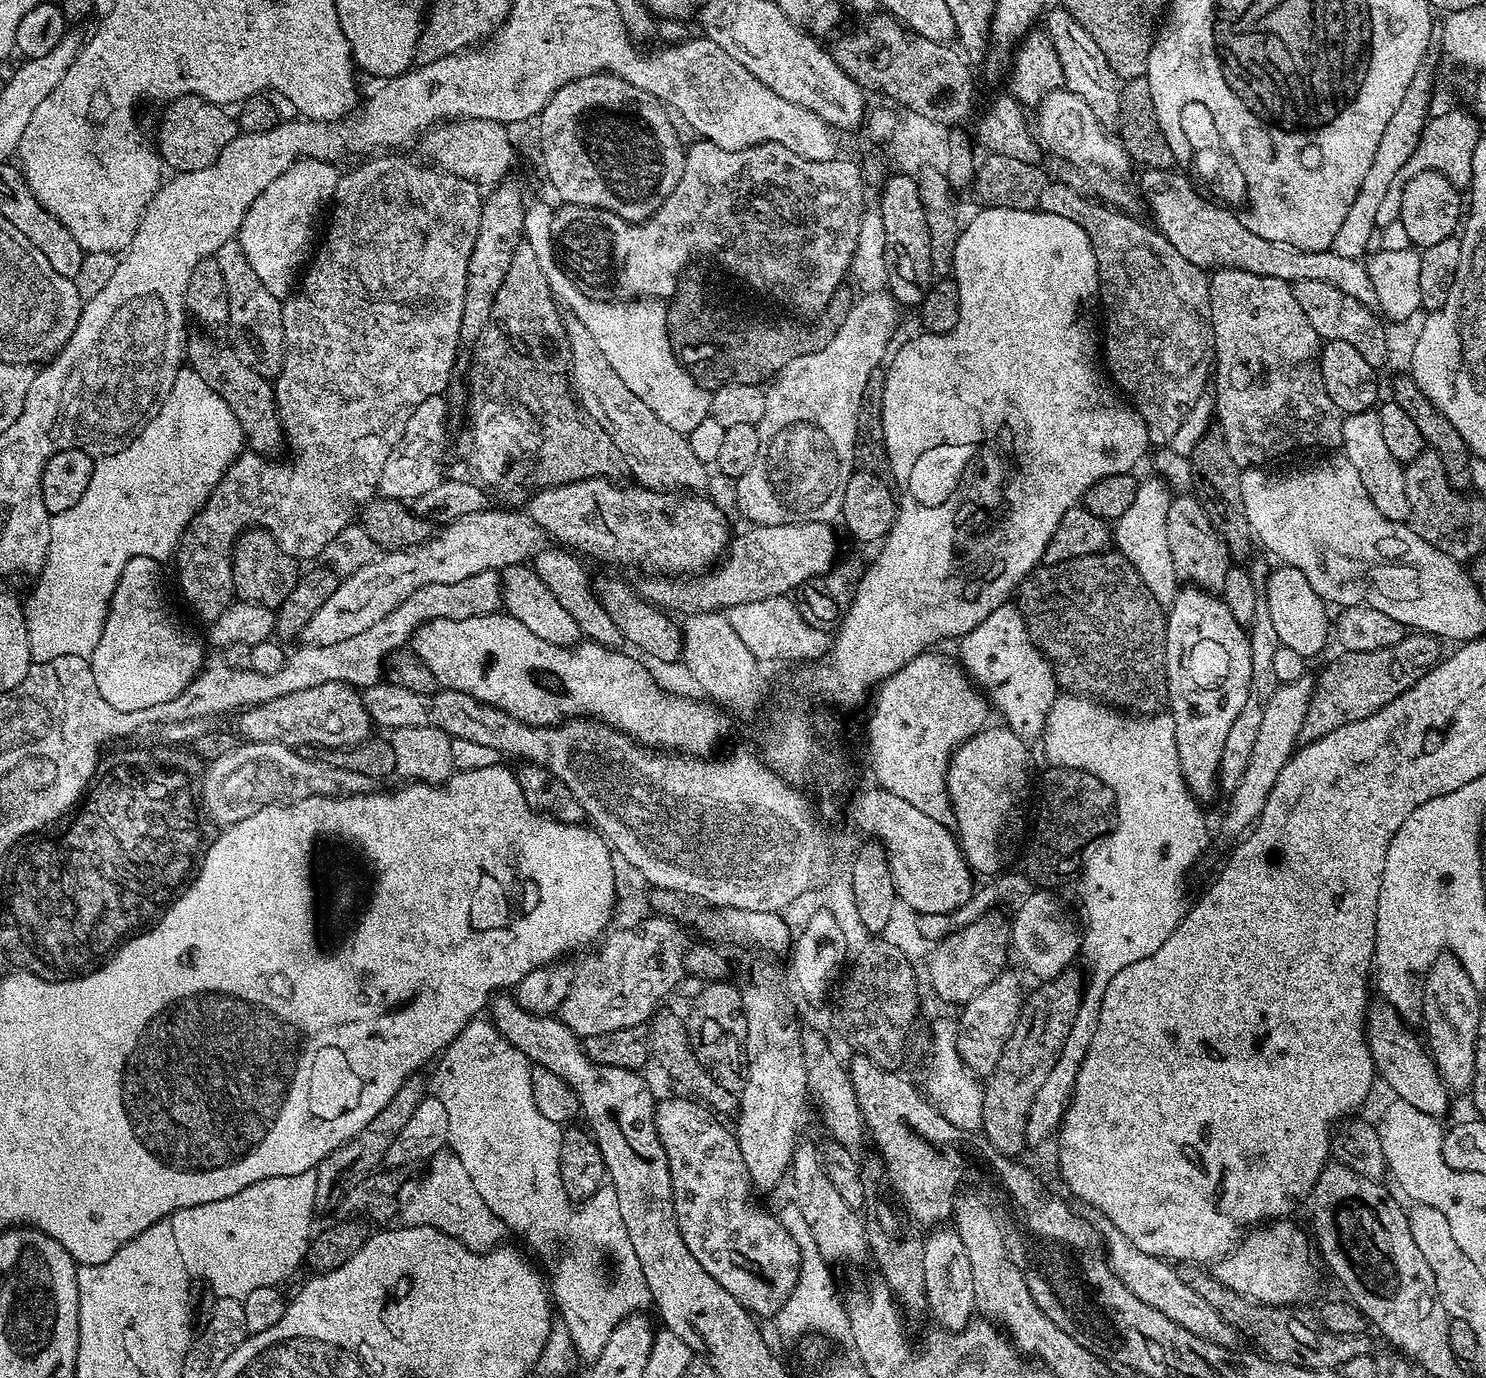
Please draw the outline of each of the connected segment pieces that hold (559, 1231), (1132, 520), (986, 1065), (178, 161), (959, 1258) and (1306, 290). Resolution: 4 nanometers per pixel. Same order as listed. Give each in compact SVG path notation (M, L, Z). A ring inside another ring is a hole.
M487 1019L472 1020L456 1035L454 1042L440 1053L435 1061L436 1073L430 1076L430 1088L435 1096L446 1106L448 1123L447 1147L466 1166L474 1190L482 1194L482 1202L498 1214L498 1218L513 1233L524 1236L532 1248L548 1256L556 1252L560 1244L564 1249L556 1260L550 1280L550 1294L557 1309L564 1311L564 1320L595 1318L596 1323L621 1322L633 1315L650 1297L646 1278L642 1278L642 1266L634 1255L634 1246L630 1246L630 1237L626 1235L626 1225L622 1222L621 1207L618 1206L618 1194L611 1183L601 1183L600 1189L590 1200L573 1202L566 1194L560 1177L560 1155L564 1128L550 1122L534 1106L534 1090L530 1090L530 1078L533 1065L504 1037ZM604 1256L612 1256L612 1284L604 1273Z
M1150 476L1149 480L1141 479L1137 483L1134 503L1127 508L1126 514L1122 514L1122 518L1114 521L1114 544L1128 559L1130 566L1138 570L1138 578L1146 582L1146 590L1150 590L1160 605L1167 606L1178 591L1178 577L1166 542L1166 510L1170 510L1174 492L1160 476Z
M1004 970L996 980L984 989L978 990L959 1009L960 1020L958 1019L956 1024L956 1055L973 1077L987 1078L991 1076L994 1066L998 1066L998 1058L1002 1058L1002 1046L1006 1046L1006 1042L1021 1023L1022 1005L1025 1000L1026 988L1024 992L1019 978L1010 970Z
M180 96L167 105L164 112L164 128L154 135L154 147L165 165L176 168L177 173L193 172L210 166L226 150L230 141L238 135L238 124L227 116L225 109L197 96Z
M944 1226L933 1232L936 1233L924 1240L922 1254L928 1312L940 1323L937 1325L943 1331L960 1332L974 1318L977 1311L974 1286L970 1278L970 1258L966 1258L966 1246L962 1246L962 1238L958 1238L958 1234L951 1227Z
M1317 280L1295 281L1292 284L1292 293L1294 298L1298 298L1298 306L1302 306L1302 314L1306 314L1310 326L1314 326L1316 333L1325 341L1350 342L1350 346L1354 346L1354 350L1358 350L1358 354L1362 354L1362 358L1366 358L1372 368L1383 369L1383 364L1388 360L1388 336L1380 325L1381 317L1375 312L1376 317L1369 305Z

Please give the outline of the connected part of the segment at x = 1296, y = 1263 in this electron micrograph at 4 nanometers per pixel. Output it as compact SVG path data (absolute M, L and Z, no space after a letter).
M1276 1218L1267 1226L1251 1229L1234 1251L1215 1265L1215 1280L1254 1304L1303 1305L1303 1300L1315 1294L1320 1284L1320 1272L1316 1269L1317 1261L1309 1233L1305 1229L1304 1233L1290 1221L1288 1218Z

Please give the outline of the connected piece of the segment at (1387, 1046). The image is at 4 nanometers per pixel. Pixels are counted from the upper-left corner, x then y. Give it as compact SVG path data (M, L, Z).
M1372 1002L1366 1013L1366 1039L1372 1061L1376 1063L1379 1079L1385 1080L1392 1087L1391 1095L1398 1100L1405 1100L1423 1113L1443 1117L1448 1108L1449 1089L1445 1088L1432 1057L1423 1043L1416 1041L1412 1032L1404 1029L1405 1021L1390 1005Z

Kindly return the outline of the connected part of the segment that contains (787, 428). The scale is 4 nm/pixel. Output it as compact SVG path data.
M866 292L853 303L852 309L838 326L838 334L825 340L822 350L795 356L767 385L766 414L759 422L763 435L754 466L736 481L736 504L742 515L753 525L801 524L832 522L840 516L842 494L850 482L856 463L856 431L858 410L864 401L868 375L880 367L882 352L898 327L898 305L891 292Z

